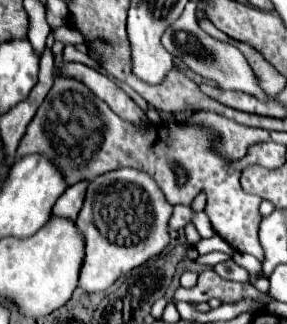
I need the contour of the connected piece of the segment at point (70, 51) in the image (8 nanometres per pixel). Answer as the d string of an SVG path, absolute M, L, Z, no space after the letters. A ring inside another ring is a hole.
M66 45L66 47L64 47L64 61L78 61L78 63L86 63L86 65L90 65L90 67L94 67L94 69L98 69L98 67L100 67L98 63L94 63L94 61L88 57L88 53L78 51L78 49L76 49L76 47L72 47L72 45Z

